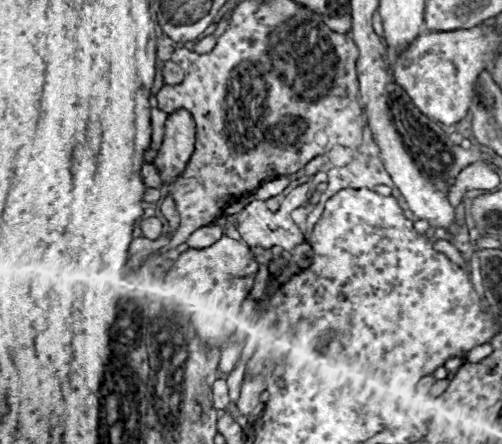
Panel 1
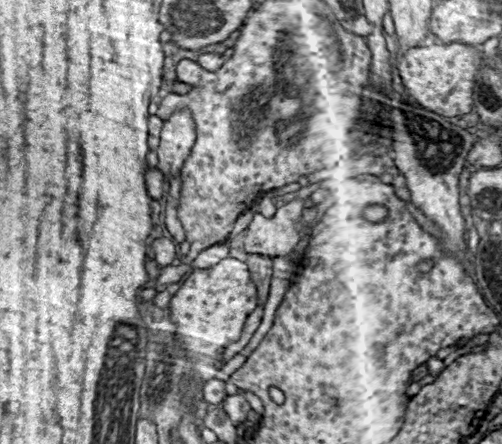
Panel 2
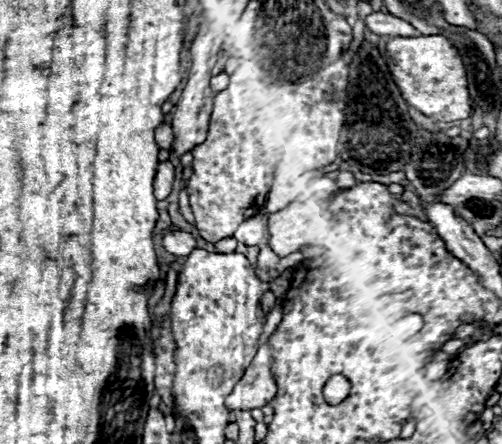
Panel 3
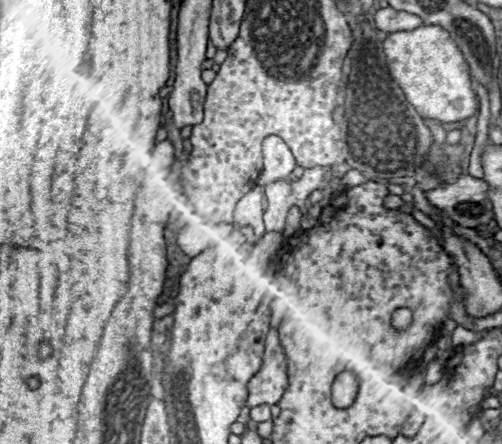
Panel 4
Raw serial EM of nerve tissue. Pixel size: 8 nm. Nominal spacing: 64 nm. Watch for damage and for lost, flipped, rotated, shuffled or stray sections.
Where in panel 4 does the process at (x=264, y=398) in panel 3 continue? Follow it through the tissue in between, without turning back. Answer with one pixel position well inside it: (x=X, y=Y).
(x=269, y=386)

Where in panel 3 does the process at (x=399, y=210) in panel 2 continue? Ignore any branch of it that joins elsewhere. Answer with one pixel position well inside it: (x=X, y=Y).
(x=351, y=308)

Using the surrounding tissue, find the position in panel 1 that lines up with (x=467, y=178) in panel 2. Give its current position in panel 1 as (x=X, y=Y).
(x=464, y=200)

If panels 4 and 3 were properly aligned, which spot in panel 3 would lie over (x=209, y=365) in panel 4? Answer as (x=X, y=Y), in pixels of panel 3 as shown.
(x=206, y=370)

